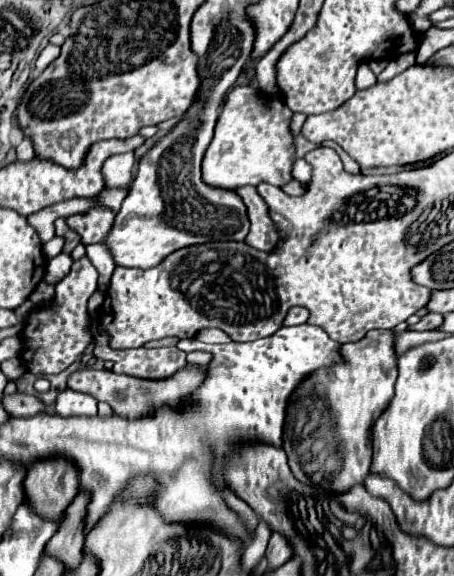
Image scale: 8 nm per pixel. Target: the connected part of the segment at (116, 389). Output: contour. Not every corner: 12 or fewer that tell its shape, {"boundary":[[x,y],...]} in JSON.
{"boundary":[[187,365],[161,381],[81,371],[69,387],[107,401],[123,417],[177,405],[201,385]]}

